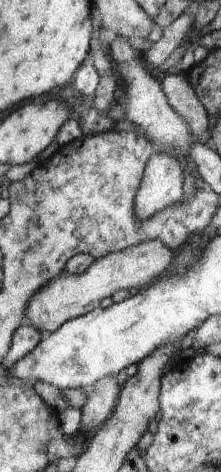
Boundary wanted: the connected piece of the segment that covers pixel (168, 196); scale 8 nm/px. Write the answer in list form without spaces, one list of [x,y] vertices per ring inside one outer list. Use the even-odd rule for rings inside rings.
[[[150,149],[143,178],[134,200],[135,217],[150,219],[154,214],[183,199],[184,171],[176,156]]]

